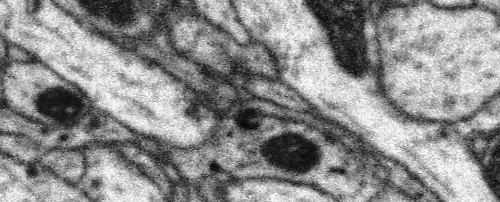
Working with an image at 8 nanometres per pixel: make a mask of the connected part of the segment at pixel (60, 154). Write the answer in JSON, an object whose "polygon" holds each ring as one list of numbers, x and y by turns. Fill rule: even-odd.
{"polygon":[[56,148,42,151,38,161,58,177,78,184,85,172,85,157,78,149]]}

